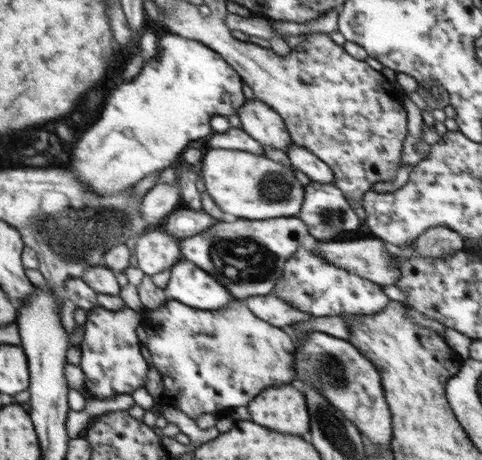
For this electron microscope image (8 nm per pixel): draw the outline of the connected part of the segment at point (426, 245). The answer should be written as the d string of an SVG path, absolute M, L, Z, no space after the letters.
M436 227L425 232L422 236L413 241L413 246L420 254L420 257L437 257L442 259L457 251L463 251L464 239L459 233L451 231L446 227Z

